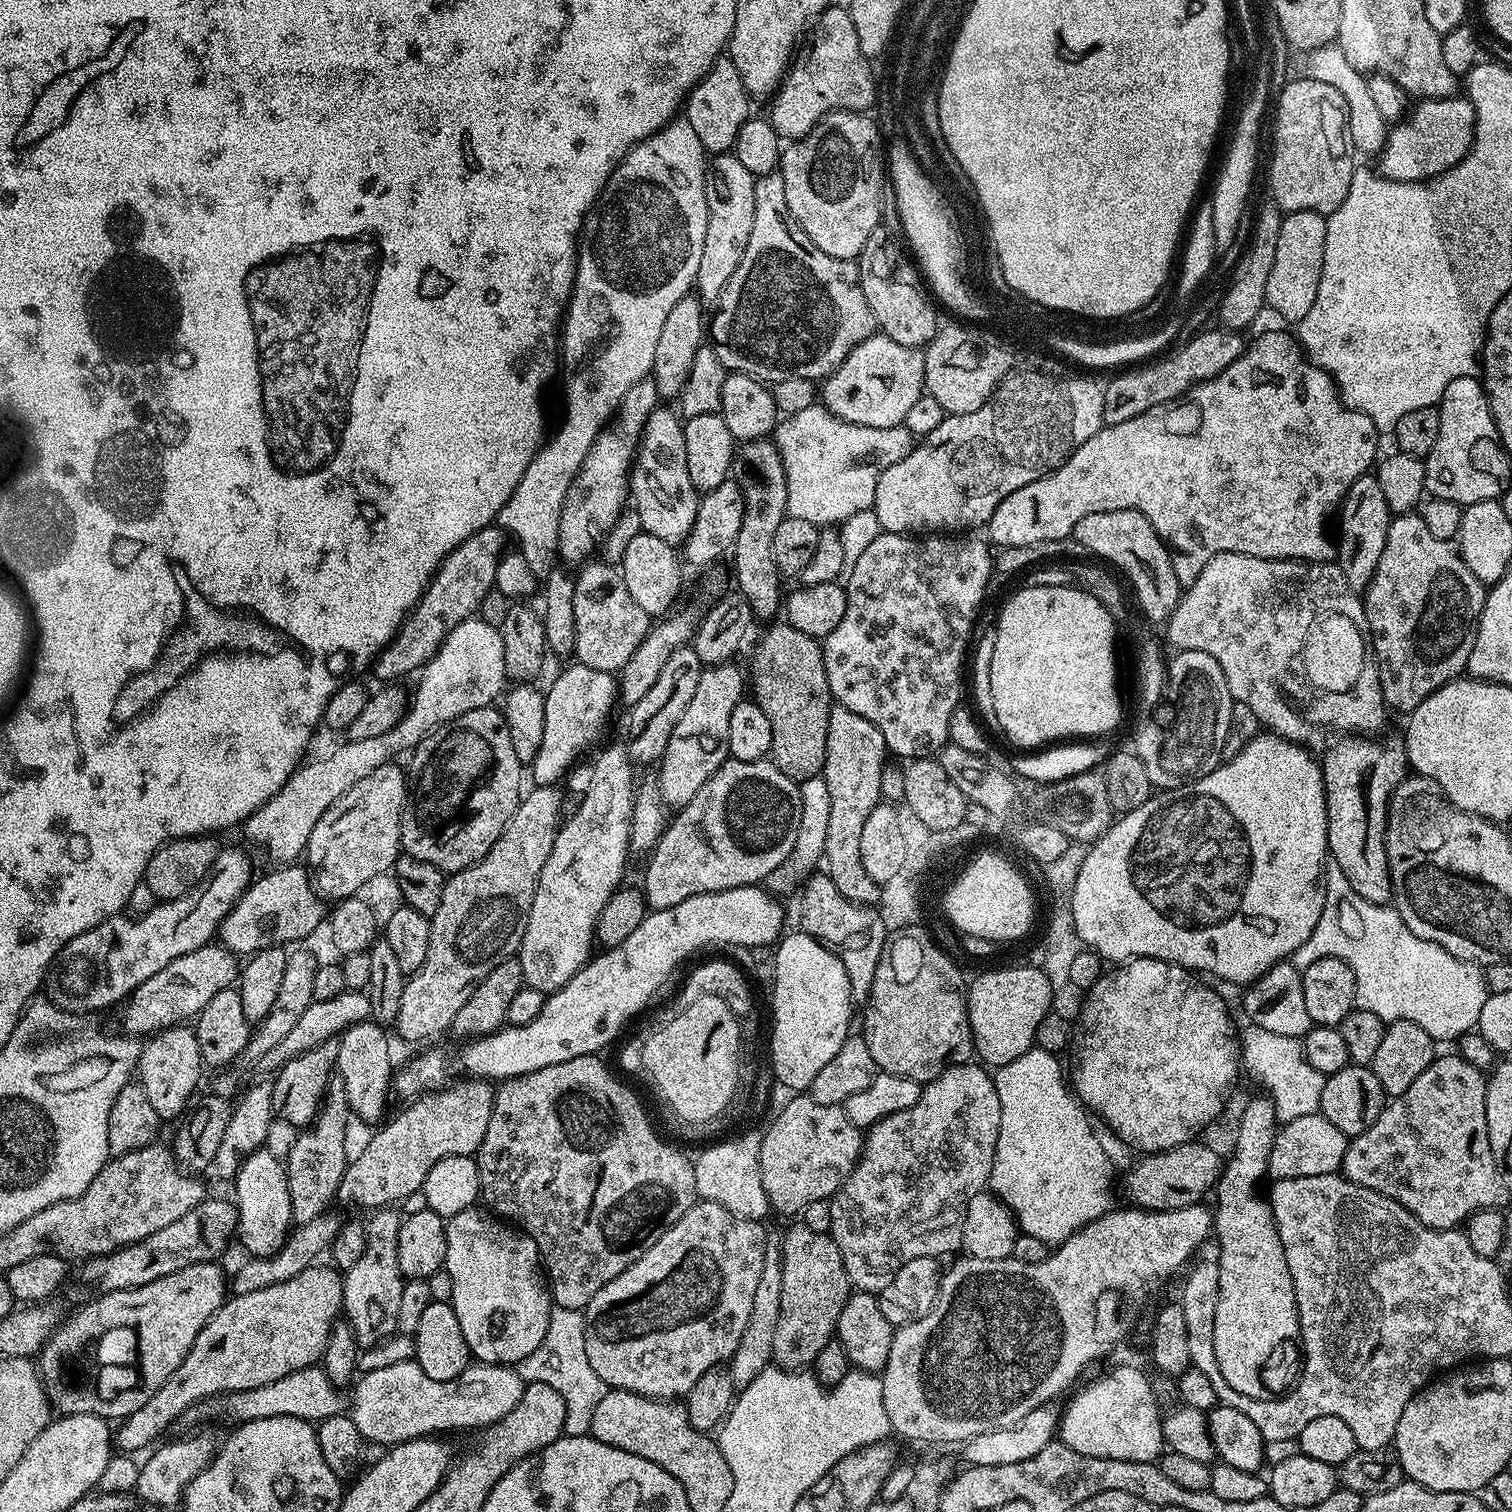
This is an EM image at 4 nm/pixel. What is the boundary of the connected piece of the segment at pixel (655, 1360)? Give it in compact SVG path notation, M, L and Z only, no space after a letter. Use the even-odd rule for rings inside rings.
M697 1199L692 1208L686 1210L686 1214L682 1214L682 1218L678 1218L678 1222L674 1222L674 1226L670 1226L670 1230L666 1230L666 1234L662 1234L662 1238L658 1238L658 1242L654 1242L654 1246L650 1246L650 1250L646 1250L646 1254L642 1254L642 1258L638 1258L638 1262L634 1262L625 1272L618 1274L618 1278L608 1280L606 1286L602 1286L602 1290L598 1290L598 1294L594 1294L594 1298L590 1298L590 1302L582 1310L586 1358L590 1358L590 1366L594 1366L594 1374L598 1374L598 1378L602 1378L602 1382L612 1390L621 1388L627 1392L638 1392L642 1396L676 1400L687 1397L694 1382L698 1382L698 1378L702 1378L702 1374L706 1374L706 1370L717 1367L721 1362L731 1361L734 1350L738 1350L738 1344L742 1342L746 1322L750 1322L750 1310L754 1310L754 1294L764 1265L764 1245L766 1243L764 1226L759 1220L742 1218L738 1214L726 1210L726 1206L718 1206L718 1202Z

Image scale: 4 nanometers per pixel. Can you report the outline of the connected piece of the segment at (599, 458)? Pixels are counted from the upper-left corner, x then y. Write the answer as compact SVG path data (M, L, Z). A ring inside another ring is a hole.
M652 378L630 386L620 403L610 427L596 437L596 441L582 462L580 473L564 499L560 515L558 556L561 561L579 565L597 551L598 541L614 526L614 522L625 511L630 500L630 465L636 455L640 435L648 415L661 403L661 397Z

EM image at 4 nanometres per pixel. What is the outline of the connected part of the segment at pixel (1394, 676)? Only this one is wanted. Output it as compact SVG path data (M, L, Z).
M1415 511L1393 515L1386 534L1386 547L1382 549L1382 558L1378 562L1378 570L1374 570L1374 578L1370 581L1362 596L1364 624L1370 633L1370 652L1373 657L1376 655L1376 664L1380 667L1378 686L1384 695L1384 703L1389 709L1397 708L1401 714L1414 711L1431 692L1457 679L1467 669L1470 650L1474 650L1476 625L1480 623L1485 595L1485 585L1481 584L1478 578L1474 578L1474 574L1470 574L1466 562L1460 556L1459 547L1453 541L1434 538L1434 534L1430 534L1430 529L1426 527L1426 522L1422 522L1422 518Z

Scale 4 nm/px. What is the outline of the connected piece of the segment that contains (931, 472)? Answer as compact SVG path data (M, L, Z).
M1017 367L1004 377L1004 381L994 390L992 397L982 406L978 406L974 414L945 415L942 426L930 430L930 434L926 434L919 443L913 446L910 454L902 458L902 462L882 470L880 480L876 483L874 502L870 512L871 515L876 515L877 522L881 524L879 527L883 531L905 534L960 534L963 533L960 532L963 528L976 528L979 524L980 527L987 525L994 510L998 510L998 506L1010 494L1014 494L1014 490L1022 490L1022 486L1030 486L1030 482L1042 478L1047 472L1053 472L1058 466L1065 464L1074 454L1074 450L1082 446L1082 442L1094 438L1094 434L1098 434L1101 428L1105 427L1104 390L1099 383L1096 385L1088 376L1051 376L1050 373L1039 372L1036 368L1019 368Z

